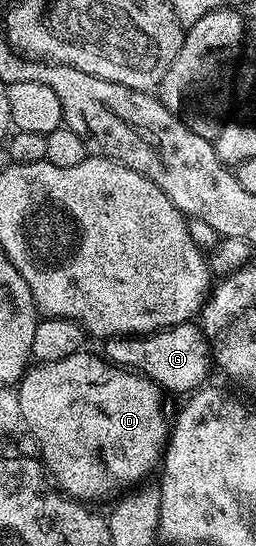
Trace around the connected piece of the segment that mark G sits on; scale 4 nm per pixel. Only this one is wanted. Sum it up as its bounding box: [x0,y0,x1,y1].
[105,323,213,395]

